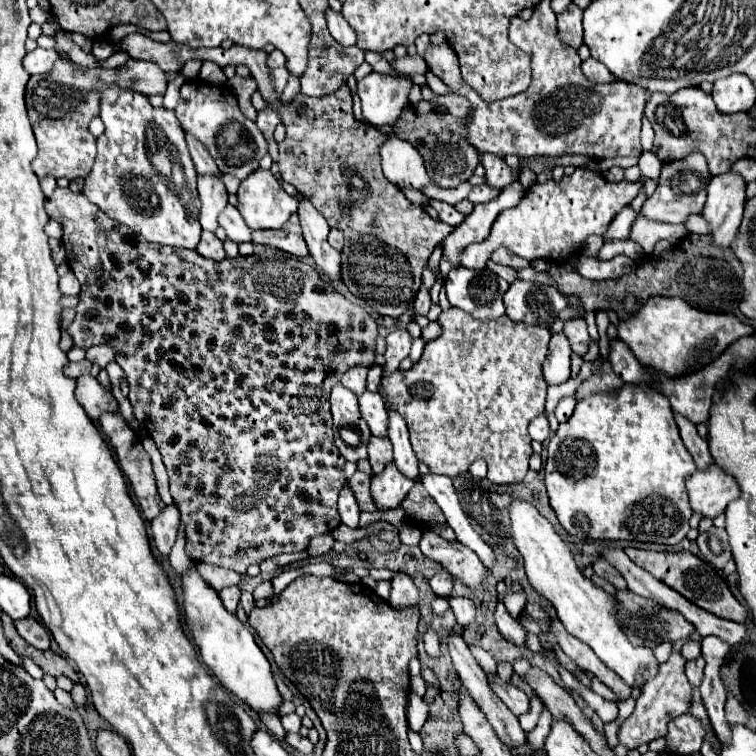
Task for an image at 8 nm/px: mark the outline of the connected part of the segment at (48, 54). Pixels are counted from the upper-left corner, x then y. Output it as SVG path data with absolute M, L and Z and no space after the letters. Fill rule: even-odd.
M37 47L35 51L31 51L31 53L25 55L23 67L31 75L35 75L35 73L47 73L53 67L55 59L57 57L55 57L55 51L53 49L41 49L41 47Z

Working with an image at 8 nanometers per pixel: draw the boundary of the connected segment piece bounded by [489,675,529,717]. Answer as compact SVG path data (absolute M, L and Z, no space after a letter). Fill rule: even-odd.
M493 675L489 679L489 685L495 691L495 695L513 711L513 715L519 717L523 713L529 713L529 697L521 689L517 689L513 685L505 685L503 681L499 681L497 675Z

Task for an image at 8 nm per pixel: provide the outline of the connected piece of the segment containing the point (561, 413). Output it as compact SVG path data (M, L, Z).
M577 395L563 397L563 399L557 403L557 409L555 409L555 417L557 417L557 421L559 421L559 423L565 423L565 421L571 417L575 405L577 405Z

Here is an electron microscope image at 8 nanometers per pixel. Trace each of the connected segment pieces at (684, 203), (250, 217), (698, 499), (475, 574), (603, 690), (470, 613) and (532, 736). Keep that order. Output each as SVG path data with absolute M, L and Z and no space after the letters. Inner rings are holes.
M691 151L687 155L687 159L665 163L663 169L661 169L661 179L659 179L659 185L657 185L655 193L643 205L643 215L649 217L649 219L653 219L653 221L663 221L663 223L685 223L689 215L703 211L705 199L707 199L705 183L709 181L709 177L711 175L709 175L709 169L707 169L707 159L705 159L705 155L699 155L699 151ZM681 169L691 169L691 171L695 171L695 173L701 175L703 183L701 183L701 187L695 193L683 193L681 191L681 181L679 181Z
M257 169L237 189L237 209L251 229L283 227L297 211L297 199L283 191L271 171Z
M713 463L687 479L687 493L693 513L715 519L725 511L727 503L739 497L739 487L731 475Z
M425 531L419 549L425 557L443 565L451 575L469 587L477 587L485 579L483 563L477 559L477 555L473 555L473 551L469 551L469 547L459 541L445 541L433 531Z
M591 679L591 689L593 689L597 695L601 695L603 699L607 699L607 701L613 701L613 703L619 703L617 695L613 695L613 691L611 691L607 685L603 685L599 679Z
M455 597L451 599L451 609L459 625L467 627L475 619L475 603L469 597Z
M543 707L541 715L539 715L539 721L537 721L537 727L535 727L531 733L527 733L527 741L529 741L533 747L537 747L537 749L544 747L545 739L547 739L547 735L549 735L551 721L553 721L553 717L551 717L549 709Z

